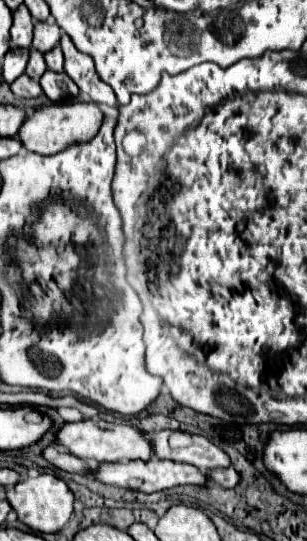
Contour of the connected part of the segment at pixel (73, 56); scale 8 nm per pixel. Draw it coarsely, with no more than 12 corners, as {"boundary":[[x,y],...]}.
{"boundary":[[67,34],[59,42],[65,72],[97,106],[117,106],[95,72],[91,56]]}

